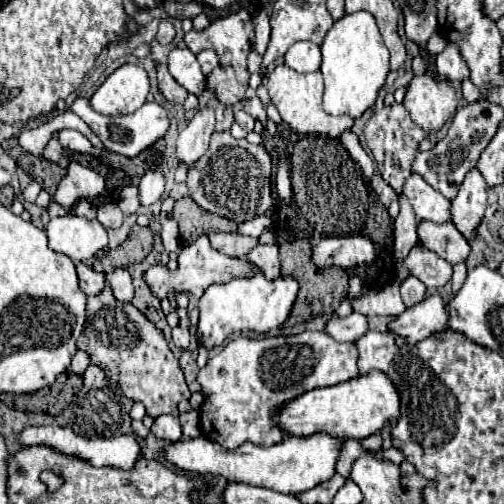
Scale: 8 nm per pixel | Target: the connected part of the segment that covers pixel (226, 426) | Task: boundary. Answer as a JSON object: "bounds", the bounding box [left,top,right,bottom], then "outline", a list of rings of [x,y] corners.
{"bounds":[197,332,359,450],"outline":[[[301,332],[297,336],[275,336],[259,340],[239,336],[231,340],[217,356],[209,358],[207,366],[197,376],[197,382],[203,386],[205,398],[201,406],[201,432],[203,436],[219,442],[229,450],[241,446],[243,442],[253,442],[259,446],[277,444],[285,438],[285,432],[271,420],[271,408],[301,396],[305,390],[313,390],[317,386],[335,386],[357,378],[357,358],[359,352],[355,344],[337,342],[325,332]]]}

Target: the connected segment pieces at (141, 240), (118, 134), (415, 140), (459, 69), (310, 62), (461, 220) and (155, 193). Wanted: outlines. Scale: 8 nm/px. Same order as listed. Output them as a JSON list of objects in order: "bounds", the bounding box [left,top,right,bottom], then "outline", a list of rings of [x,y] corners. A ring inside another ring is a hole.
[{"bounds":[109,226,153,268],"outline":[[[133,226],[129,238],[115,250],[109,250],[111,262],[115,268],[127,268],[135,262],[141,262],[153,250],[153,232],[143,226]]]},{"bounds":[71,98,169,158],"outline":[[[87,98],[75,100],[71,110],[89,124],[89,128],[101,138],[101,142],[105,144],[107,150],[111,150],[115,154],[123,154],[127,158],[135,158],[139,152],[143,152],[145,148],[153,146],[159,138],[163,138],[167,134],[167,130],[169,130],[169,114],[157,102],[145,102],[135,114],[129,114],[129,116],[103,116],[103,114],[97,114],[89,106]]]},{"bounds":[365,104,427,194],"outline":[[[393,104],[393,106],[383,106],[379,110],[373,112],[371,120],[367,122],[365,126],[365,140],[367,140],[367,146],[371,148],[371,154],[373,158],[377,160],[379,164],[379,170],[381,170],[381,176],[383,180],[399,194],[405,186],[405,180],[411,176],[411,164],[413,164],[413,158],[417,154],[417,146],[421,140],[425,140],[427,134],[425,130],[421,130],[411,118],[409,118],[409,112],[405,110],[403,104]]]},{"bounds":[435,44,469,82],"outline":[[[447,44],[447,48],[435,58],[435,68],[443,78],[447,78],[451,82],[453,80],[463,82],[469,78],[469,68],[453,44]]]},{"bounds":[285,42,321,72],"outline":[[[295,42],[285,54],[285,64],[295,72],[315,72],[321,66],[321,50],[313,42]]]},{"bounds":[451,168,487,240],"outline":[[[471,168],[459,188],[459,194],[451,202],[451,220],[461,234],[471,240],[487,208],[487,182],[477,168]]]},{"bounds":[139,170,165,206],"outline":[[[149,170],[141,180],[139,180],[139,200],[143,206],[155,204],[161,194],[163,194],[165,178],[159,170]]]}]

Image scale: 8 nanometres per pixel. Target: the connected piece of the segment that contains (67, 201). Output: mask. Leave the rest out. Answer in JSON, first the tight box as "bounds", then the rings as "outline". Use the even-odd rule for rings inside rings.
{"bounds":[53,162,105,210],"outline":[[[71,162],[67,176],[61,180],[57,192],[53,194],[53,200],[65,210],[71,210],[79,198],[95,198],[97,194],[101,194],[103,186],[105,182],[97,172],[77,162]]]}

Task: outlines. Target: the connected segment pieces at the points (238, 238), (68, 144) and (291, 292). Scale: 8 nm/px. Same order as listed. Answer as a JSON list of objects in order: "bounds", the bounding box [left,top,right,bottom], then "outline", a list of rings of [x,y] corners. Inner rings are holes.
[{"bounds":[209,234,259,258],"outline":[[[211,234],[209,240],[213,242],[213,246],[217,246],[217,250],[221,250],[223,254],[229,256],[237,256],[237,258],[247,258],[247,254],[257,246],[259,238],[251,238],[251,236],[241,236],[241,234]]]},{"bounds":[59,130,91,154],"outline":[[[61,130],[59,132],[59,142],[63,148],[69,148],[73,152],[81,152],[81,154],[91,154],[91,142],[77,130]]]},{"bounds":[197,270,297,350],"outline":[[[259,270],[253,278],[233,278],[227,284],[213,284],[199,298],[199,324],[197,340],[199,346],[211,350],[221,346],[223,340],[233,332],[259,332],[267,334],[283,326],[289,318],[293,302],[297,298],[297,280],[295,278],[277,278],[269,282]]]}]

